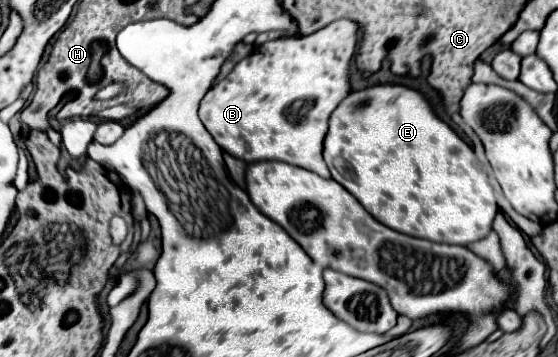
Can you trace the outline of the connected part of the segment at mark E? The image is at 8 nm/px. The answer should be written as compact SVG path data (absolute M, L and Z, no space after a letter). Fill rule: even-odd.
M385 84L351 92L329 118L323 156L333 180L345 186L377 222L401 234L467 246L491 232L497 202L487 174L481 170L473 150L433 114L431 106L417 90ZM337 160L347 164L347 172L337 168Z

